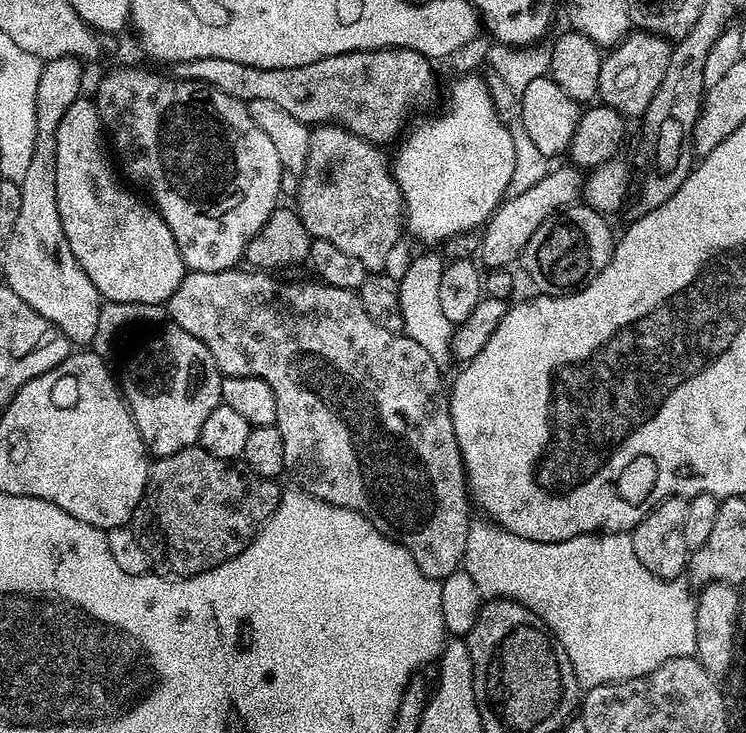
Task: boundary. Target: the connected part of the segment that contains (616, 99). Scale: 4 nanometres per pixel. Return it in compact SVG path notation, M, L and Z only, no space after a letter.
M639 30L629 31L628 35L601 59L598 70L599 103L610 106L624 117L643 117L646 106L650 106L650 98L658 91L658 85L666 74L666 65L670 63L672 44L663 36L655 36L652 32Z

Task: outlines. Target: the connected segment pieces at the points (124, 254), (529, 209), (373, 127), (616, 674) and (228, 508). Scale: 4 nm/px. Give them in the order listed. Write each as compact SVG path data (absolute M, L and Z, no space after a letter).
M87 98L75 100L70 110L62 114L62 122L58 122L56 135L58 214L62 218L64 237L66 242L70 242L70 250L78 266L86 270L86 278L94 282L94 286L105 301L164 304L174 294L174 290L178 290L186 271L182 254L178 250L178 242L174 242L174 234L170 234L170 226L166 226L166 222L151 203L145 202L139 195L131 196L120 185L121 177L114 164L112 169L112 164L108 161L108 152L110 156L104 123L100 120L95 103Z
M553 167L546 174L546 178L530 186L530 190L525 190L522 194L511 194L500 201L500 205L489 215L492 217L489 218L488 225L484 228L484 237L480 240L479 263L485 269L488 267L488 270L504 270L512 266L508 264L515 265L524 253L526 242L530 242L530 234L534 234L534 230L538 230L538 226L542 226L546 218L581 199L585 177L581 169L567 167Z
M375 48L365 52L334 54L318 62L310 62L310 66L293 68L255 68L242 62L230 62L230 58L198 58L175 65L174 75L177 80L197 80L209 84L222 90L222 94L230 94L245 102L261 99L274 107L286 110L291 118L309 126L338 124L356 136L371 140L377 146L385 146L384 144L390 143L392 139L395 141L409 127L408 115L415 108L424 108L435 98L436 76L432 73L432 68L433 61L414 50Z
M480 518L477 524L476 521L469 523L462 572L474 580L474 585L484 598L513 600L529 608L538 618L542 618L542 622L556 637L557 642L562 646L562 650L566 650L566 658L570 658L570 662L574 666L576 680L579 682L581 689L587 690L594 686L613 684L619 680L645 676L658 666L662 666L662 662L666 662L670 658L696 655L696 601L693 593L688 593L688 590L690 590L689 585L683 579L663 580L654 574L650 574L650 570L646 570L646 566L642 566L642 562L638 562L638 554L634 554L632 537L627 532L601 532L586 536L575 536L557 544L543 544L533 540L510 538L508 531L500 527L499 524Z
M183 448L169 456L155 457L149 463L148 481L132 515L130 527L138 542L142 542L142 550L146 550L149 565L159 575L169 578L197 576L235 556L256 537L278 506L282 495L282 488L278 485L276 480L267 480L243 463L214 458L214 454L205 448Z

